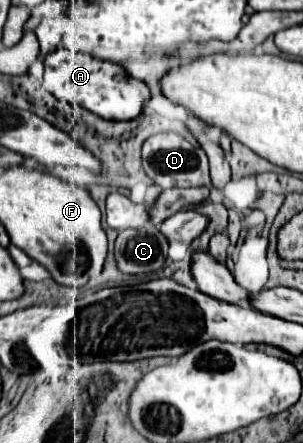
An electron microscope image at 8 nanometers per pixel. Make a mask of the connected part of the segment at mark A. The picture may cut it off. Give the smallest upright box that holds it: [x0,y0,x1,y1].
[43,48,151,120]

